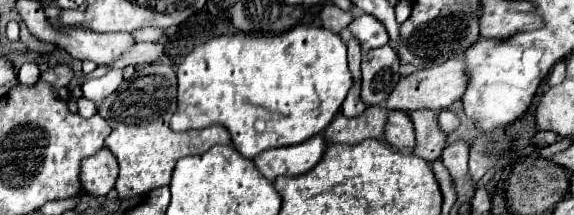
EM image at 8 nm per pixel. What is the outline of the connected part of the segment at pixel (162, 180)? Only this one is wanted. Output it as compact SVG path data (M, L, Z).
M164 63L138 67L132 79L124 79L120 87L100 103L98 113L112 125L112 133L106 139L106 147L118 159L120 173L114 189L120 199L146 195L152 189L170 185L176 161L184 155L202 155L214 145L230 145L230 135L222 125L184 133L170 131L168 123L174 113L174 103L176 73L170 65Z

